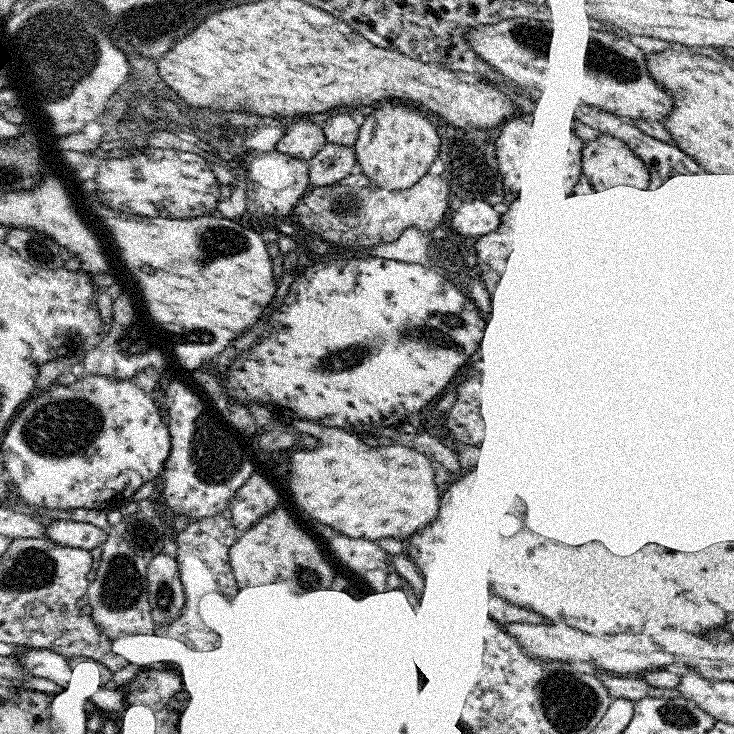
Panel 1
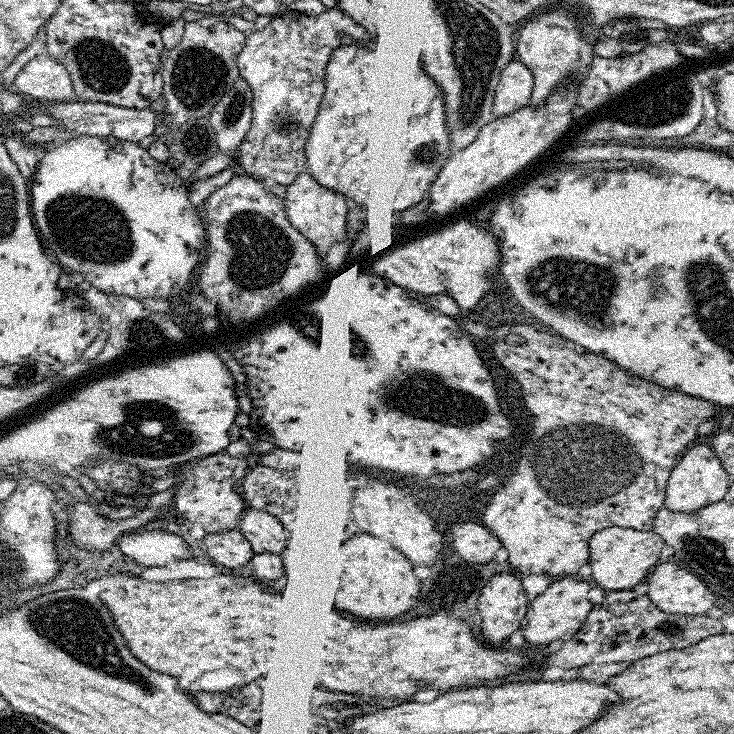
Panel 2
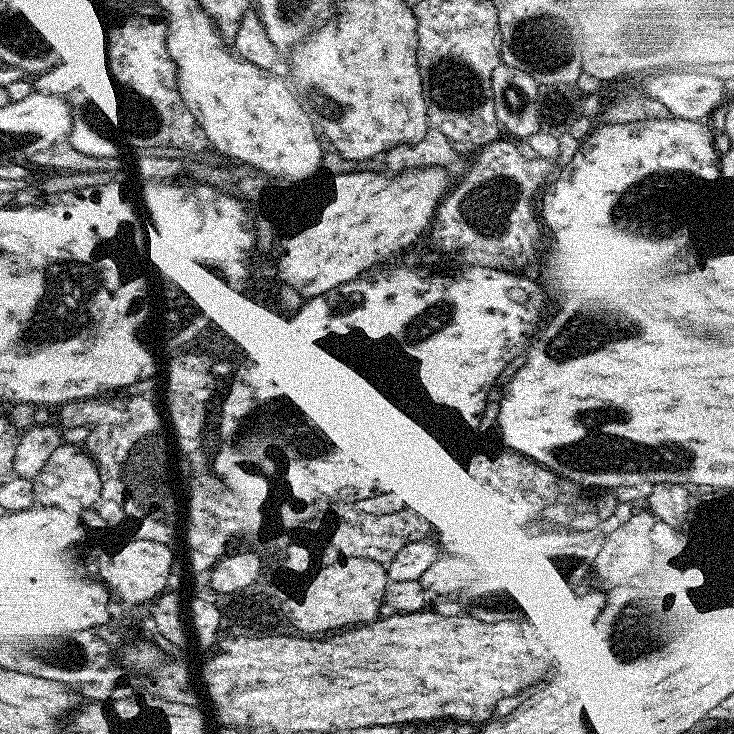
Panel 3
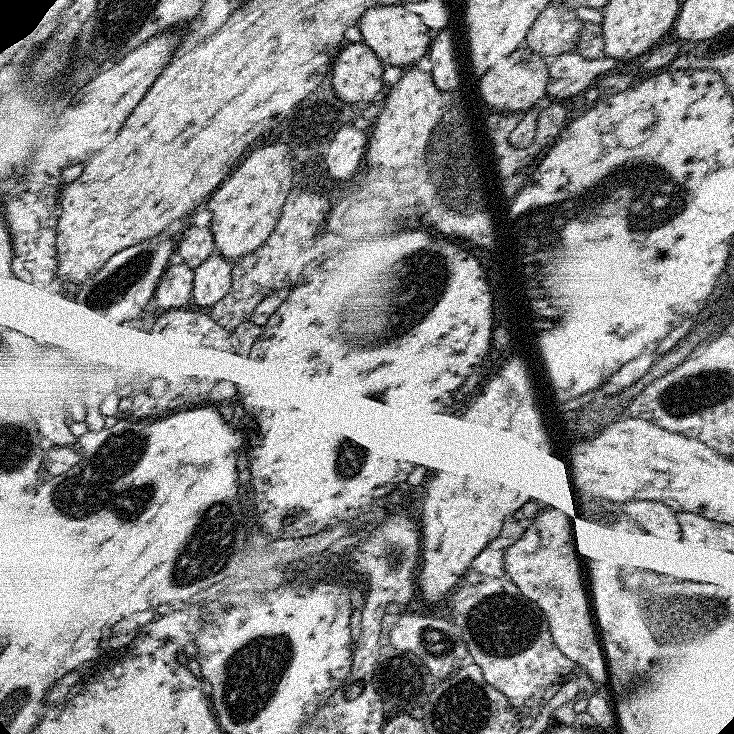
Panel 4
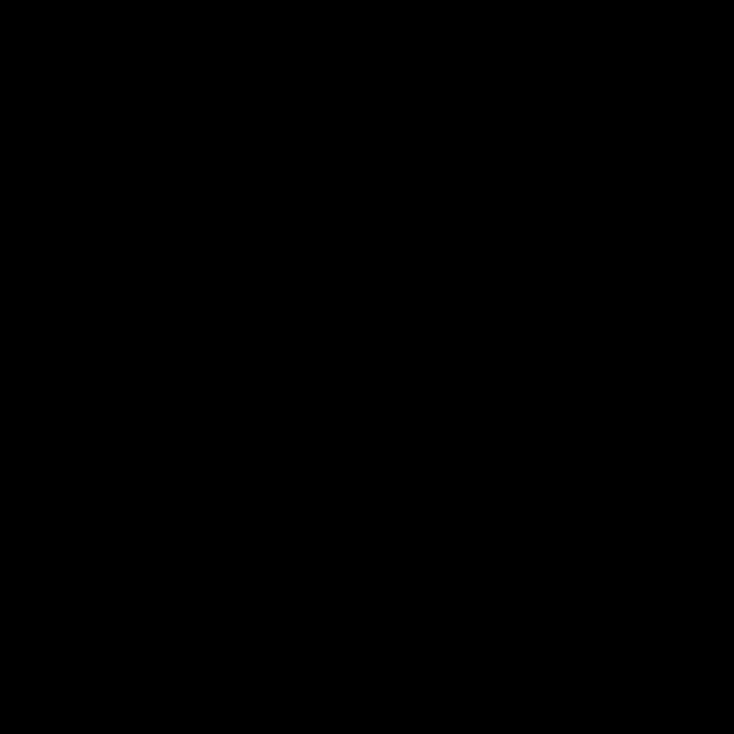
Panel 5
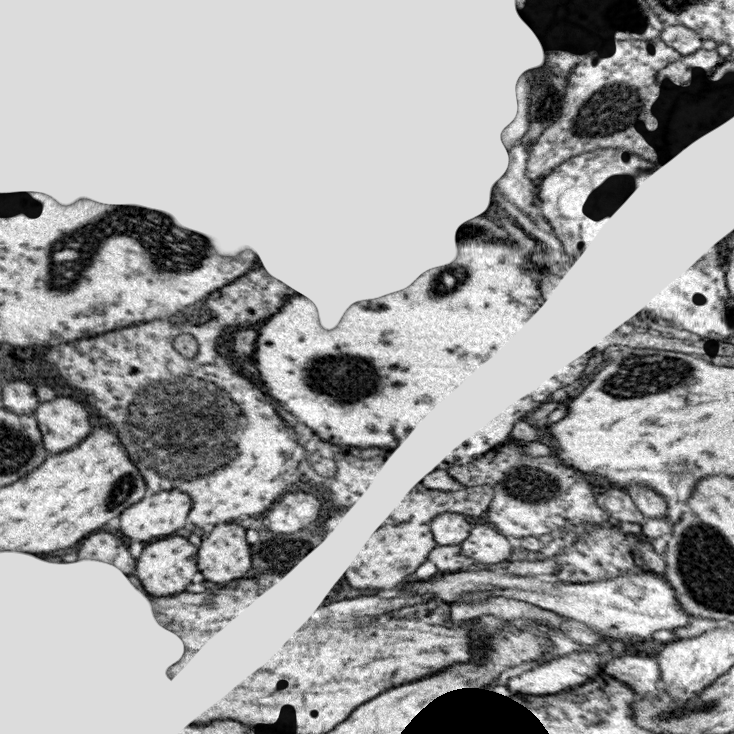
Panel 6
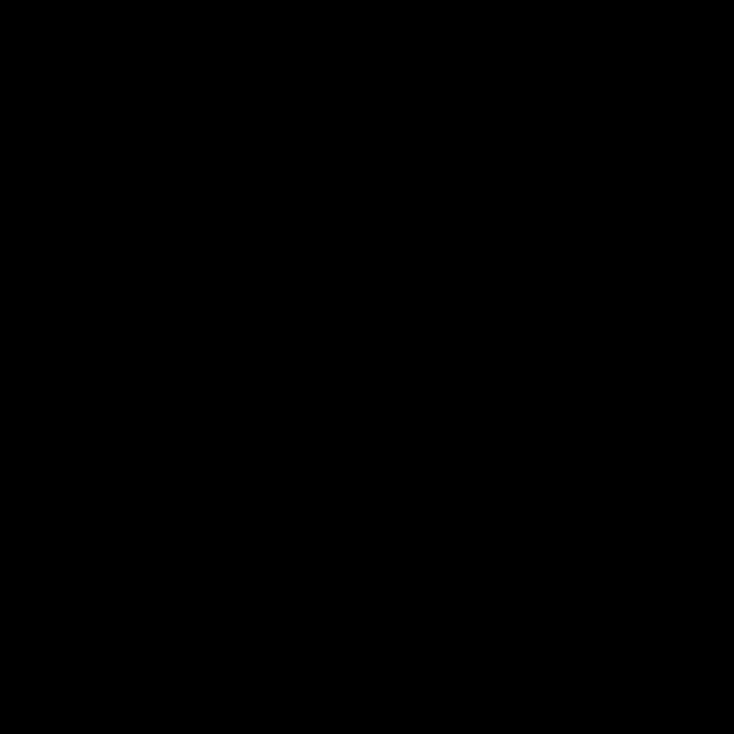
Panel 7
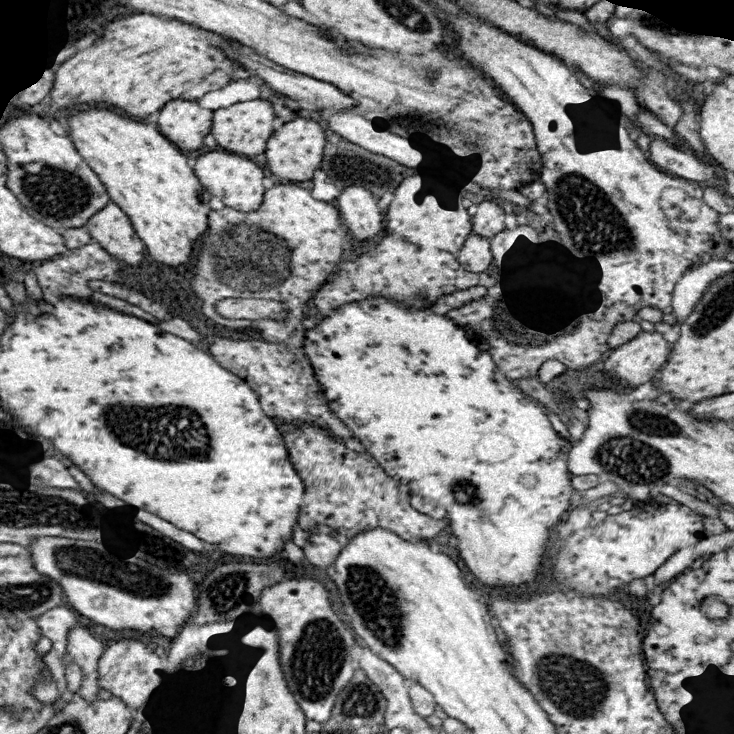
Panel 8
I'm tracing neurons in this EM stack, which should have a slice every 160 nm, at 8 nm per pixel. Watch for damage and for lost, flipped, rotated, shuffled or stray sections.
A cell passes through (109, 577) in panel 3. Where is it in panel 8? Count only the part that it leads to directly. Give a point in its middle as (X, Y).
(238, 182)

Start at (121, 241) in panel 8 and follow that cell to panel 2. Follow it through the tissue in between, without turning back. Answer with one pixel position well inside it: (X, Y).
(697, 481)

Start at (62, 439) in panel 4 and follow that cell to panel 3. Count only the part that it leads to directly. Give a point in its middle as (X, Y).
(660, 661)

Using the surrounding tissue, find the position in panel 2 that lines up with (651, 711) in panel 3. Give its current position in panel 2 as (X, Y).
(75, 710)

